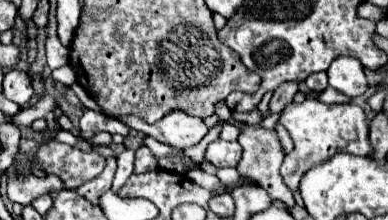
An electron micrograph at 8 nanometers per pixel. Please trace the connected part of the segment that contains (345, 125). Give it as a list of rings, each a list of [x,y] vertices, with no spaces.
[[[306,99],[304,103],[292,101],[282,109],[278,123],[286,127],[294,141],[294,149],[284,157],[284,163],[280,167],[280,175],[284,177],[292,193],[299,190],[300,177],[306,169],[310,169],[310,165],[318,165],[334,153],[346,151],[352,155],[370,155],[366,113],[358,105],[328,105],[318,99]]]

